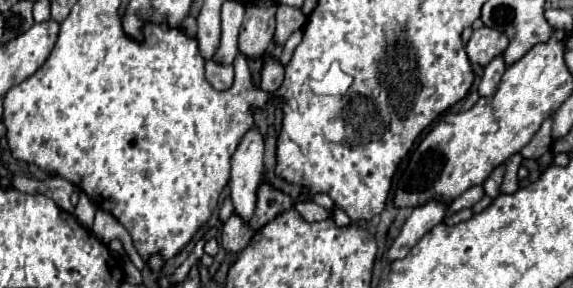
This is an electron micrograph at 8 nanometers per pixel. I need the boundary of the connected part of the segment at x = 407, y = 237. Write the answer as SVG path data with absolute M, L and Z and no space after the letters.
M429 201L429 205L421 205L421 209L413 209L413 213L405 221L399 237L393 241L391 249L387 251L387 263L403 259L411 251L411 247L429 229L433 229L433 225L443 221L445 209L447 209L447 205L437 205L437 201Z

